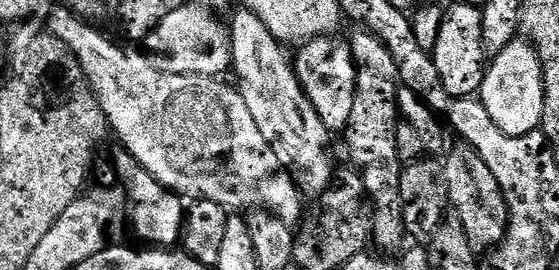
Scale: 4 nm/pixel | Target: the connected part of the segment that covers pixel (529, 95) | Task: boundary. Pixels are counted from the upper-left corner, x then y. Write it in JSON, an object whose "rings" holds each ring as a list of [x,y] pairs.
{"rings":[[[523,38],[505,46],[486,65],[477,96],[489,110],[489,118],[505,134],[524,136],[536,131],[543,122],[543,67],[534,47]]]}

